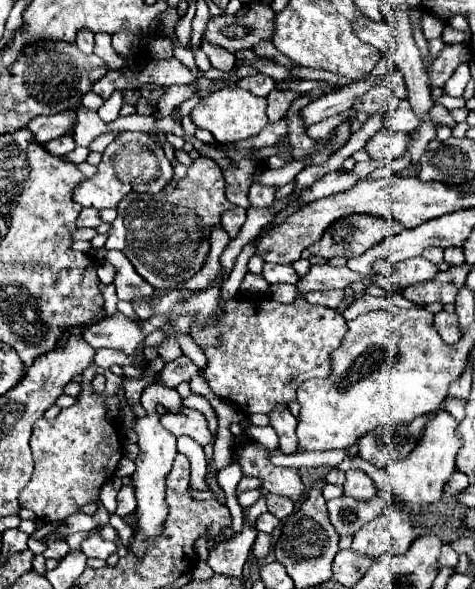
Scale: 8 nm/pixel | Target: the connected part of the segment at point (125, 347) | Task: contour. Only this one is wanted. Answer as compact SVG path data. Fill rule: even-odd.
M116 313L114 317L104 317L98 323L94 323L92 327L84 329L84 341L88 345L92 345L94 349L112 347L112 349L120 349L120 351L132 355L140 347L142 339L148 333L152 333L154 329L162 327L164 323L166 323L164 317L154 317L154 319L144 321L142 327L138 327L122 313Z

